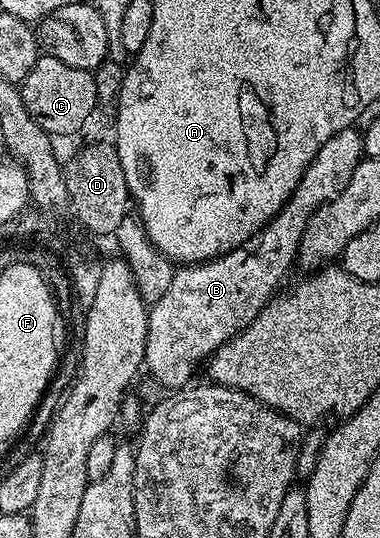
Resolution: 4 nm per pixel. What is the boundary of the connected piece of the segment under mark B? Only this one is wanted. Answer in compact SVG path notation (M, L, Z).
M355 126L342 129L314 157L314 161L304 171L298 189L284 202L284 208L268 222L257 235L245 241L240 247L230 253L221 255L218 259L209 259L207 263L184 265L177 270L174 281L170 281L170 289L162 293L162 297L151 304L148 313L148 328L146 329L146 353L144 362L158 382L168 389L184 389L193 382L192 374L201 370L202 364L211 359L216 350L226 341L230 341L239 331L246 329L260 310L277 294L284 274L297 262L300 253L300 242L304 236L306 225L312 214L329 199L338 197L346 185L350 185L350 177L354 177L354 169L358 169L364 154L364 136Z

